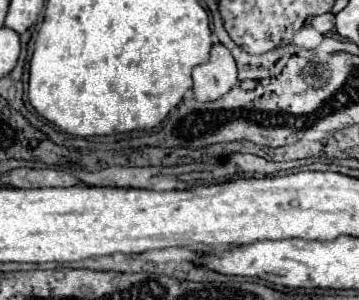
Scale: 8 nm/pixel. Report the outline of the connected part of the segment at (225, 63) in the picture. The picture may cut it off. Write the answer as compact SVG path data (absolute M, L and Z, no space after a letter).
M216 43L212 47L212 55L206 63L194 67L192 79L194 79L194 95L198 101L214 101L228 93L236 85L236 63L232 53Z

